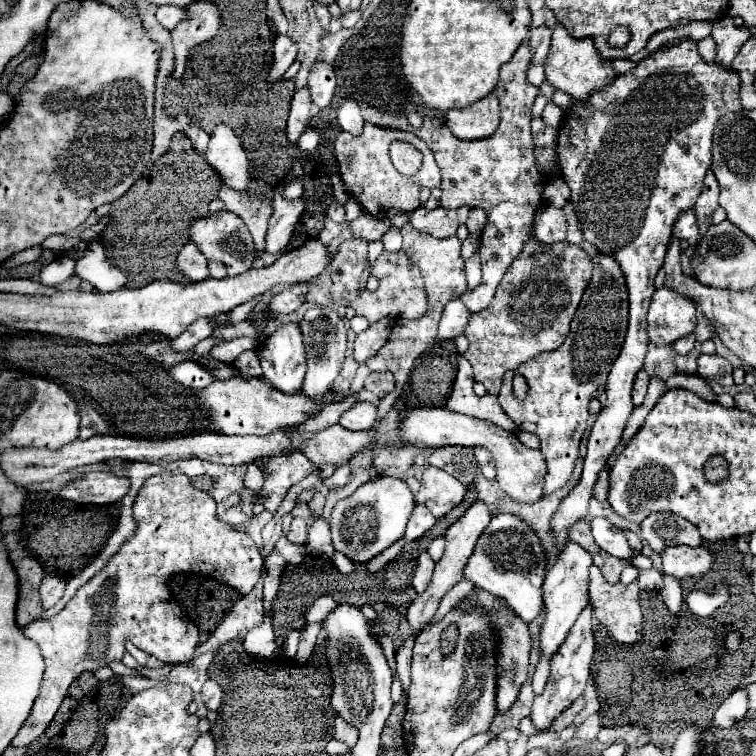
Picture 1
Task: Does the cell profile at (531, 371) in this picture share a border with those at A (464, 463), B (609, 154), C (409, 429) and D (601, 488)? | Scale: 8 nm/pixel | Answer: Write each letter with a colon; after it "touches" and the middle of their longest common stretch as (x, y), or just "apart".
A: apart
B: touches (628, 312)
C: touches (546, 470)
D: apart

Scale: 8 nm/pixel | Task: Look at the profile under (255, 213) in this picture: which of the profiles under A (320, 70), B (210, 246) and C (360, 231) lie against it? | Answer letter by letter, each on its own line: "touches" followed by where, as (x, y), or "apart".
A: apart
B: touches (245, 226)
C: apart

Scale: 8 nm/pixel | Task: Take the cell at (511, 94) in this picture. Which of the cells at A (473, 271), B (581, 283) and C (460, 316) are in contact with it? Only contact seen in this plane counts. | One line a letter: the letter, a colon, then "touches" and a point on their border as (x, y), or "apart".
A: touches (480, 271)
B: touches (503, 275)
C: touches (465, 305)

